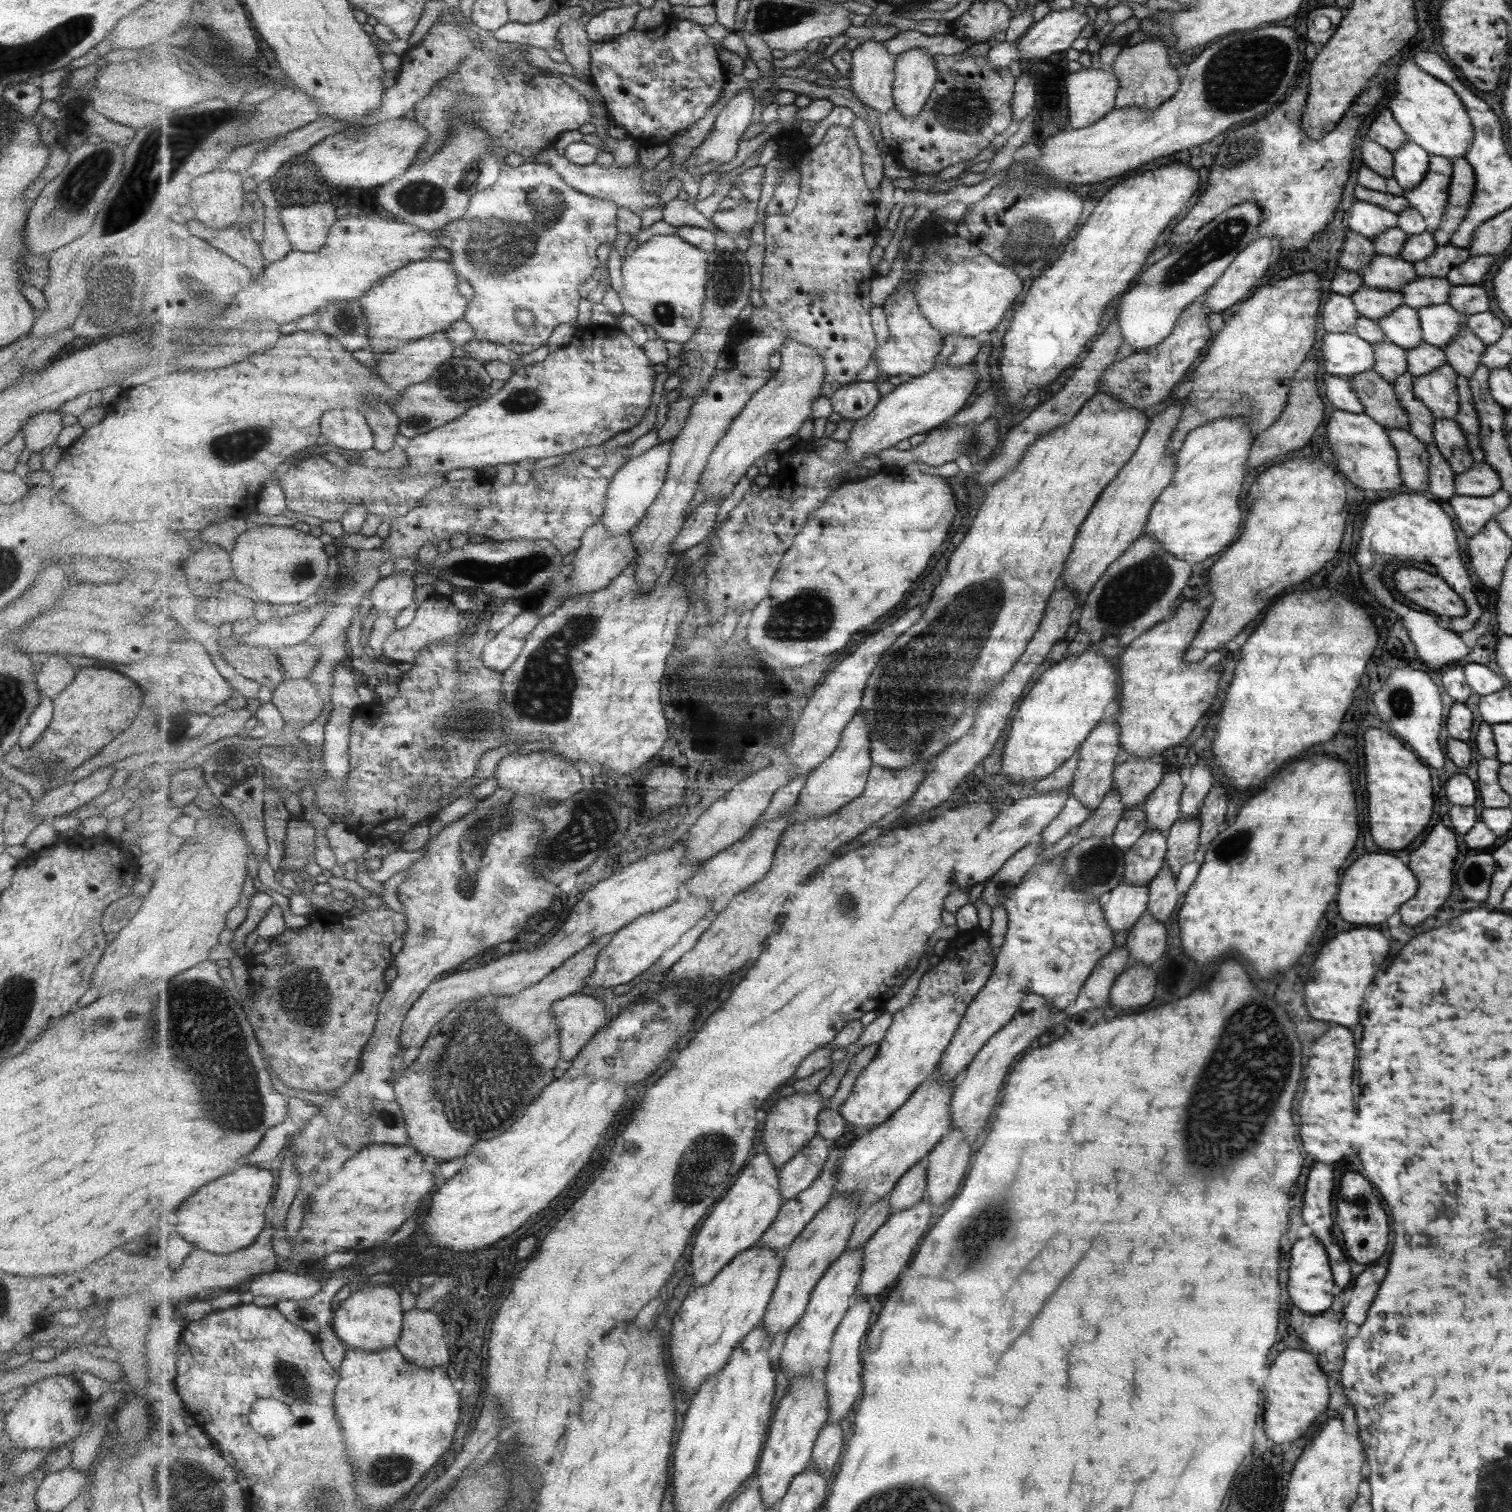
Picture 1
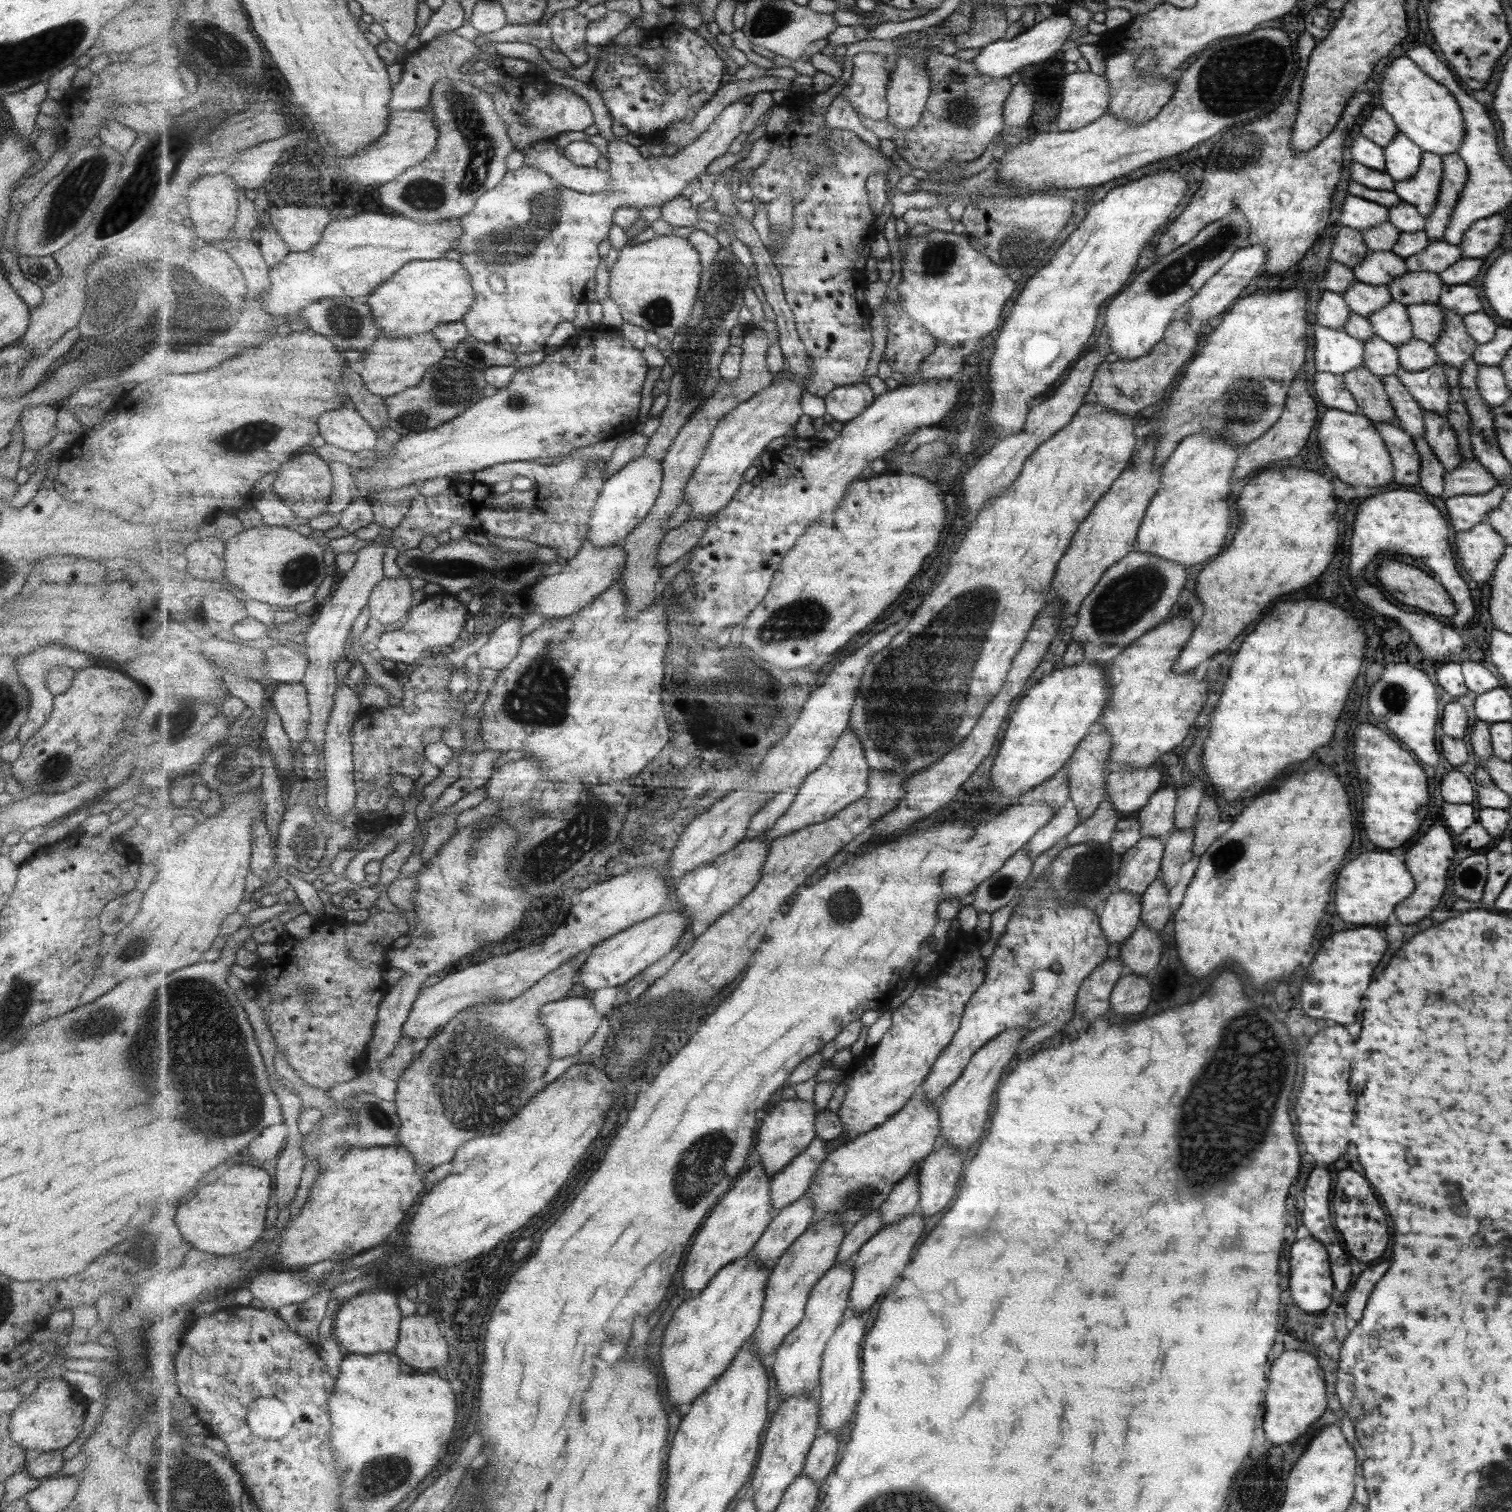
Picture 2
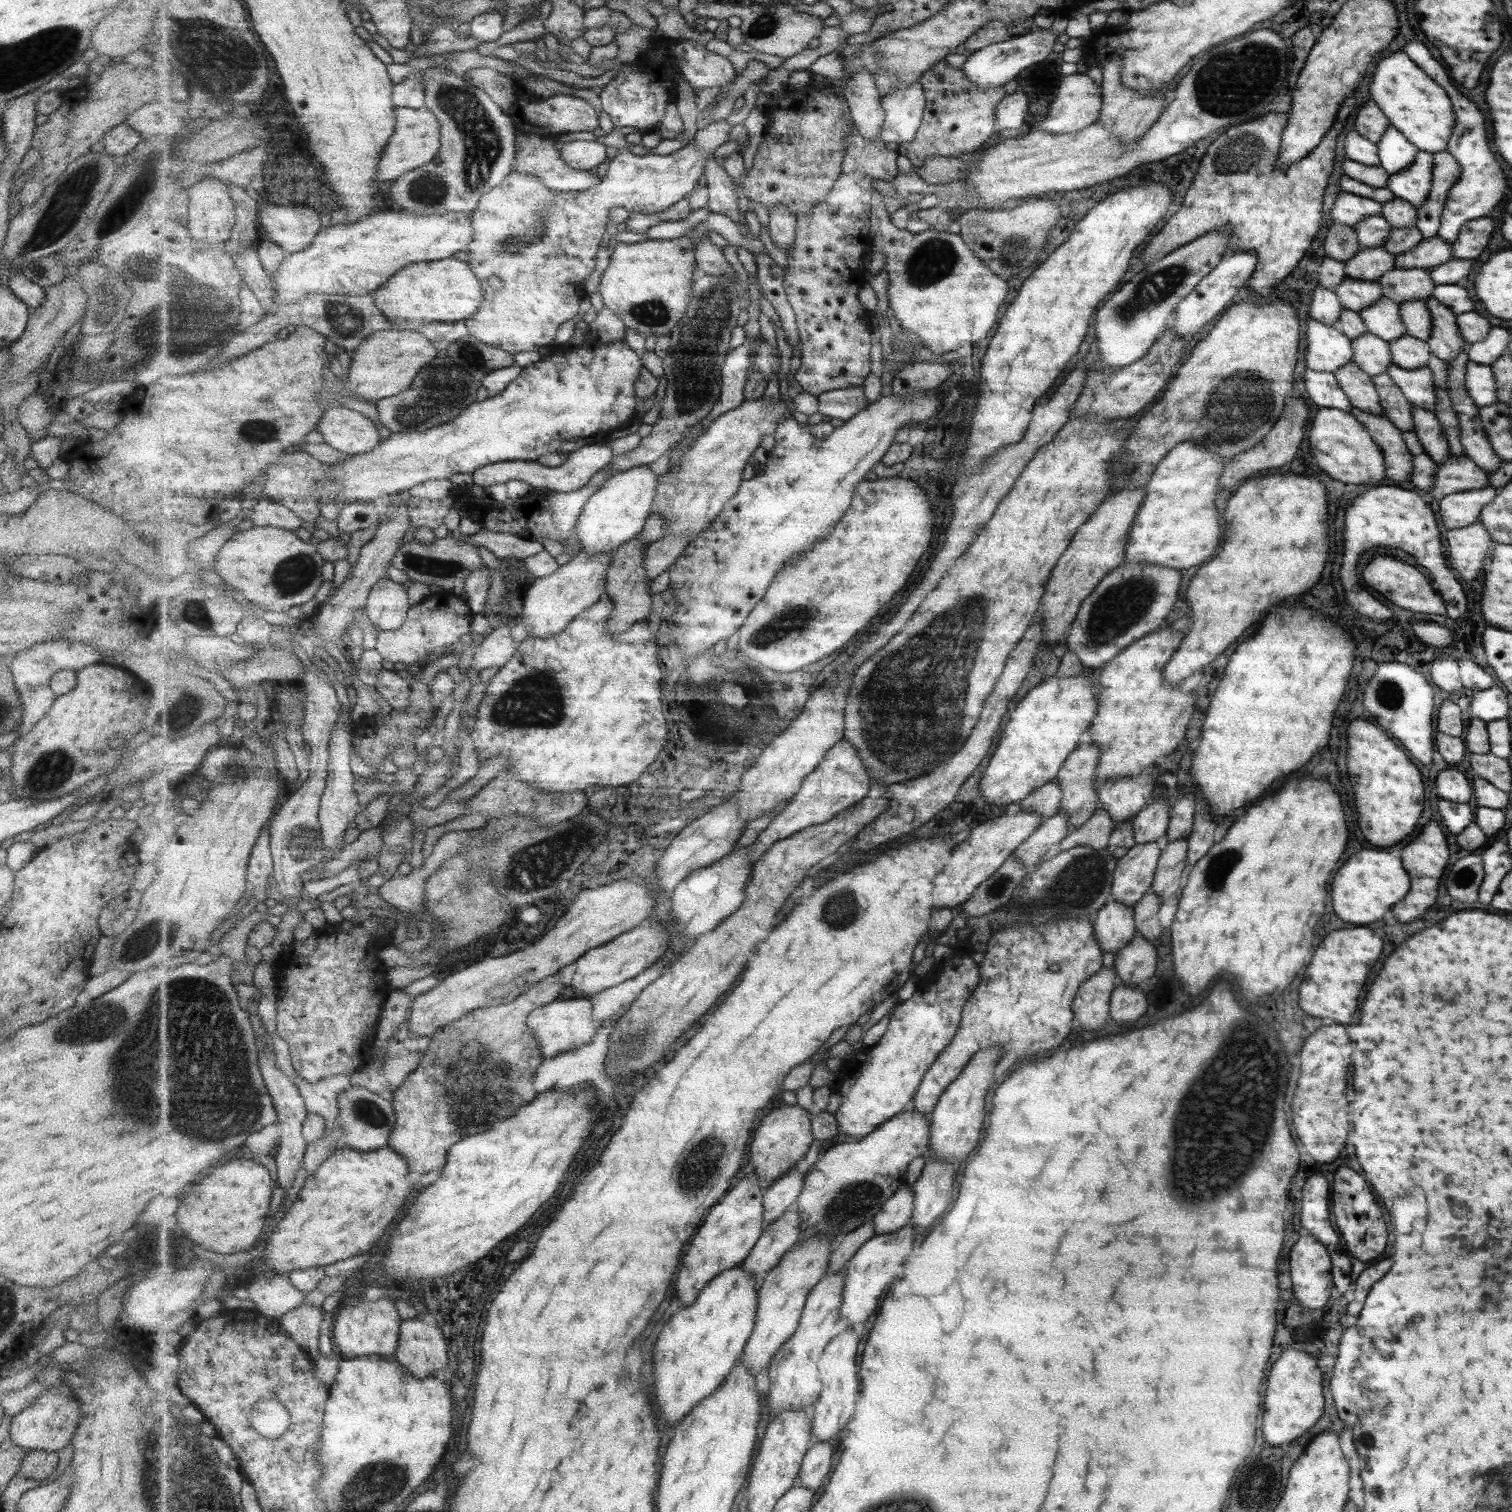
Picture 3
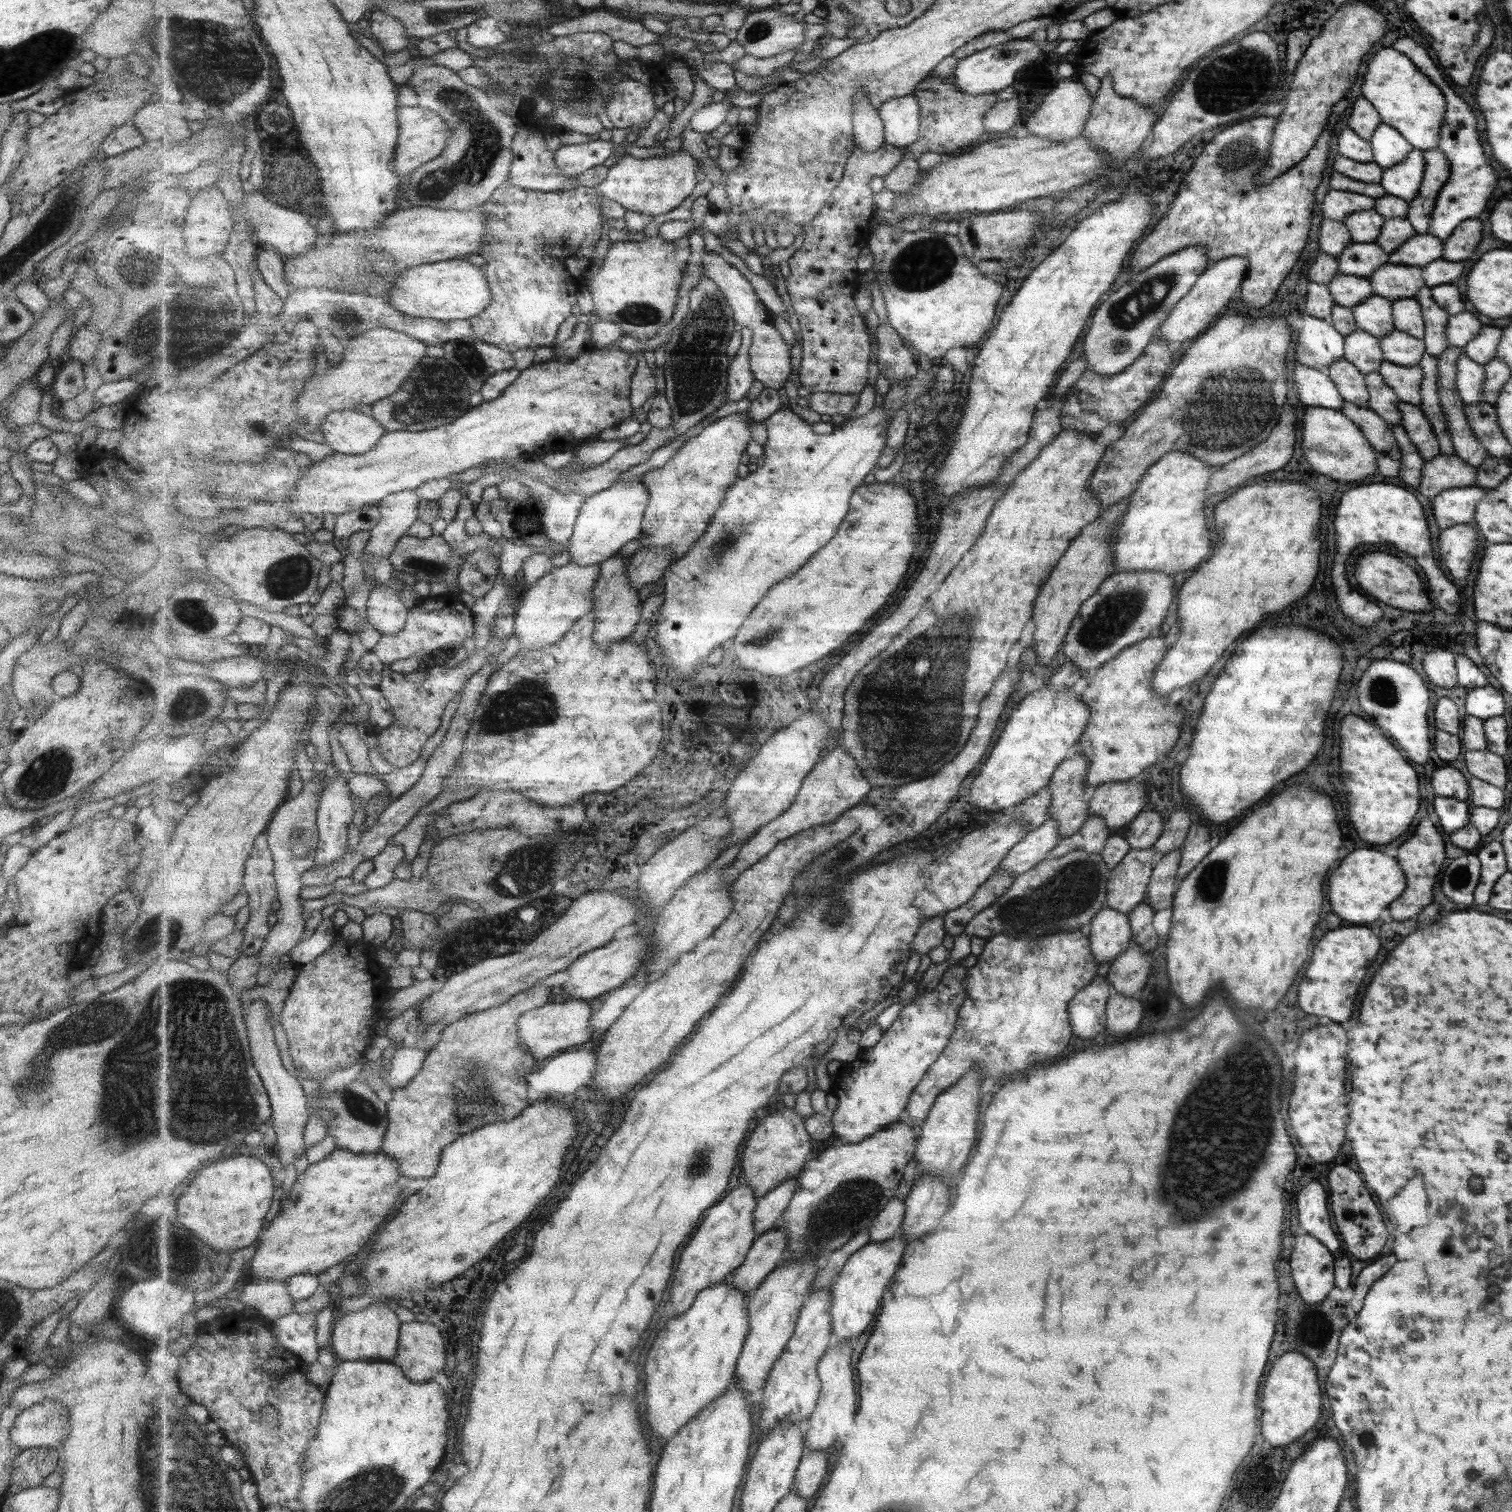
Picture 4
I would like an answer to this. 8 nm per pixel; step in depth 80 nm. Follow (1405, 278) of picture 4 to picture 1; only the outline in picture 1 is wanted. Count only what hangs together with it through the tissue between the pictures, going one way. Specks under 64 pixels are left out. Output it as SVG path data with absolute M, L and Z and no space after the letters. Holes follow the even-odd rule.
M1418 277L1397 291L1403 295L1404 305L1414 307L1417 311L1427 305L1435 306L1447 302L1452 288L1453 285L1446 278Z

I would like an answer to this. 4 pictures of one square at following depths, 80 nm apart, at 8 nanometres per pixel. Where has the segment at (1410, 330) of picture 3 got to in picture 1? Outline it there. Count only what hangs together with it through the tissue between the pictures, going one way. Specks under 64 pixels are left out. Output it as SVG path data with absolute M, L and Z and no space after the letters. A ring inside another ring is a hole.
M1447 303L1418 308L1419 324L1422 326L1422 342L1443 349L1461 328L1466 326L1466 315Z

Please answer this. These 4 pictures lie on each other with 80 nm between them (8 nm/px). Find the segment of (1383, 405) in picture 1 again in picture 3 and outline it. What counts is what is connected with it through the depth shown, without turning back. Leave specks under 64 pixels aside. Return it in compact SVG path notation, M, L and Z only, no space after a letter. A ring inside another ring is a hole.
M1351 362L1338 368L1333 374L1338 385L1350 399L1353 408L1383 416L1384 412L1374 380L1366 371L1362 371L1354 362Z

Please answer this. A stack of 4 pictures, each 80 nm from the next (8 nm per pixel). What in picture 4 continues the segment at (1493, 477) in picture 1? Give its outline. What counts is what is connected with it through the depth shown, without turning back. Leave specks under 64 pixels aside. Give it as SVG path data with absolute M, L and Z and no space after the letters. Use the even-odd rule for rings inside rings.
M1455 455L1434 456L1422 466L1421 482L1417 490L1427 498L1435 498L1448 488L1476 486L1476 468Z

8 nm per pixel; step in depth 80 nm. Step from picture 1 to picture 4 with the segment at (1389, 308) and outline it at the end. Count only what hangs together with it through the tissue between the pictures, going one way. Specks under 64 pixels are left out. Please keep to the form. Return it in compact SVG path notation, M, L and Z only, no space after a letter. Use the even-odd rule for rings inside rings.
M1345 274L1334 276L1328 289L1334 304L1350 309L1375 294L1369 280Z

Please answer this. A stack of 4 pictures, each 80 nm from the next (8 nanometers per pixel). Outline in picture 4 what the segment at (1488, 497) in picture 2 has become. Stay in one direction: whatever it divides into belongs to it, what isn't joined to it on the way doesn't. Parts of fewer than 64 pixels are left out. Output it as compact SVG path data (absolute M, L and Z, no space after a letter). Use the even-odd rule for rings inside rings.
M1477 486L1448 488L1431 498L1437 527L1441 530L1456 525L1472 524L1477 503L1485 496L1486 491Z

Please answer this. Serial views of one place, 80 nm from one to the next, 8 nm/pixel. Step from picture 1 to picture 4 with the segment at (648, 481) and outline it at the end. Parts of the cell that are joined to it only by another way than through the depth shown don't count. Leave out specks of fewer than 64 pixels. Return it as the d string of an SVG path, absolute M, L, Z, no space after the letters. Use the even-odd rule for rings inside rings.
M644 478L618 481L607 490L590 496L581 513L569 545L569 563L589 566L601 564L616 555L625 544L633 542L643 531L646 510L650 504L650 492Z

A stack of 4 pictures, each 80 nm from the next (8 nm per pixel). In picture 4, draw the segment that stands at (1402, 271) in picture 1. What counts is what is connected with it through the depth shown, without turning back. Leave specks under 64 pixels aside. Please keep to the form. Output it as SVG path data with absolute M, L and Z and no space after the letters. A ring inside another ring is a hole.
M1375 243L1347 245L1339 256L1335 256L1340 274L1357 278L1370 278L1380 266L1388 263L1389 255Z

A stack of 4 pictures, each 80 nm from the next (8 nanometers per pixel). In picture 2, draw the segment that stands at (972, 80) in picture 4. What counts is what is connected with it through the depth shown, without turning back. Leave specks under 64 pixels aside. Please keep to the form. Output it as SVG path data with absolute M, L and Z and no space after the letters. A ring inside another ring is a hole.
M1051 11L1045 19L1024 29L1017 37L1011 38L1011 40L1004 38L986 45L971 62L977 70L977 74L981 74L981 76L989 76L991 80L1008 78L1009 74L1013 74L1013 72L1021 72L1021 66L1025 68L1025 64L1031 65L1045 61L1055 52L1060 51L1063 42L1066 42L1069 34L1072 33L1072 28L1074 28L1074 20L1068 16L1067 12Z

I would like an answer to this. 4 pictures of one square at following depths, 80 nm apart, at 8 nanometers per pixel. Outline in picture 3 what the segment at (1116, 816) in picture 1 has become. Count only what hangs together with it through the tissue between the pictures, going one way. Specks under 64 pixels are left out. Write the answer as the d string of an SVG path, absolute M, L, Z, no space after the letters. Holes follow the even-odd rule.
M1097 808L1085 824L1069 832L1068 836L1057 844L1052 844L1050 849L1043 854L1043 859L1049 860L1058 852L1078 846L1091 847L1093 850L1106 848L1115 825L1116 823L1107 814L1107 811Z

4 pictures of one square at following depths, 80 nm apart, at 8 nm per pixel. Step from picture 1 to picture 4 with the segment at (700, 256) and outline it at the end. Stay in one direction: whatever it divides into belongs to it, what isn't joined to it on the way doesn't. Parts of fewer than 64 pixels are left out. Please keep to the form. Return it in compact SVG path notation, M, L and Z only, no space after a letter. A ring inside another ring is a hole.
M689 234L679 240L665 240L659 236L644 237L642 241L617 241L611 244L609 252L599 272L594 275L590 283L591 300L596 316L614 323L619 323L627 336L640 341L655 338L659 330L671 324L675 316L675 308L679 302L679 286L683 282L683 274L689 266L691 258L691 244Z

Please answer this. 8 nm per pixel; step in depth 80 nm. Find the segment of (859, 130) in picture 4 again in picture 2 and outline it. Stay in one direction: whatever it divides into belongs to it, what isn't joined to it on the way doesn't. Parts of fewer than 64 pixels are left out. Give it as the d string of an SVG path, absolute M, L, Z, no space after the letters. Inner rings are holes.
M861 52L855 55L853 76L843 92L859 116L885 121L889 117L888 88L891 80L884 55Z

